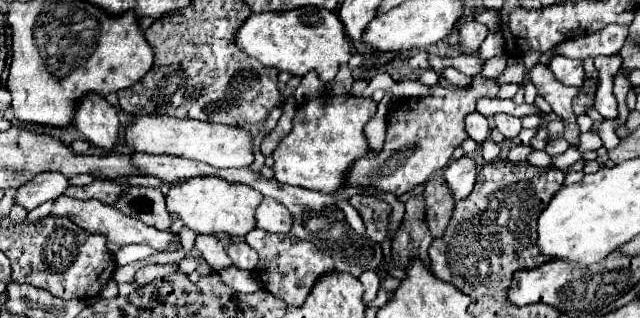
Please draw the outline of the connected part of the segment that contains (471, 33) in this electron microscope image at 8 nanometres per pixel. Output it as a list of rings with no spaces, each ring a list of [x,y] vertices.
[[[464,23],[460,29],[460,49],[464,55],[470,55],[470,53],[476,53],[482,45],[482,41],[486,39],[488,35],[488,27],[482,25],[482,23]]]

